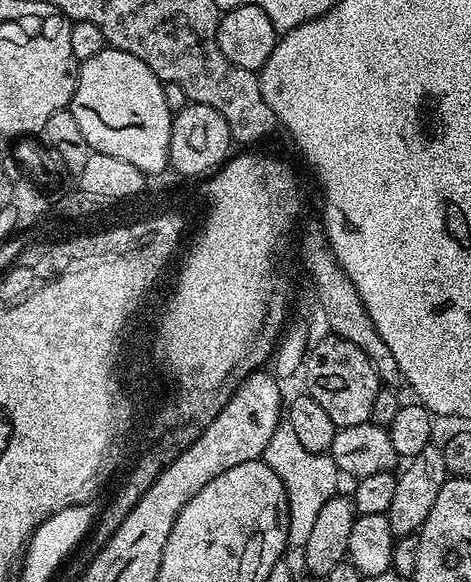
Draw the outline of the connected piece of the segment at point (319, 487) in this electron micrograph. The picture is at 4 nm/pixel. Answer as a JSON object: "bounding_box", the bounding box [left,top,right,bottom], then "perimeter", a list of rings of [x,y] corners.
{"bounding_box":[264,424,340,548],"perimeter":[[[279,424],[276,432],[272,432],[272,440],[268,440],[268,448],[264,455],[264,461],[270,465],[272,472],[280,476],[280,480],[286,489],[286,499],[290,505],[290,523],[288,524],[289,545],[295,548],[305,546],[308,535],[312,533],[312,527],[316,524],[316,516],[320,516],[320,508],[329,498],[339,493],[338,478],[340,471],[338,465],[329,453],[317,454],[308,452],[304,444],[296,437],[296,432],[288,424]]]}

